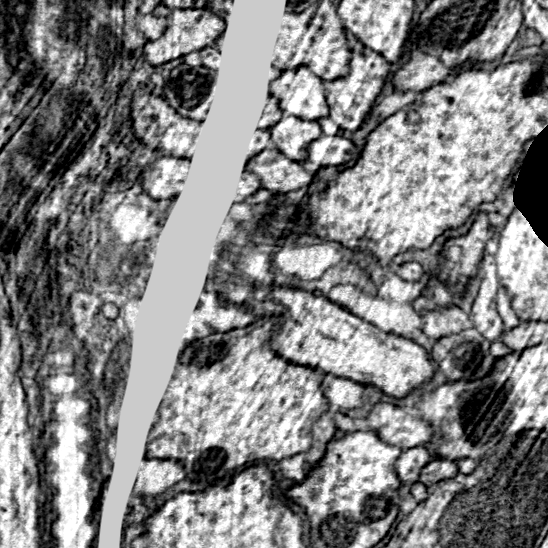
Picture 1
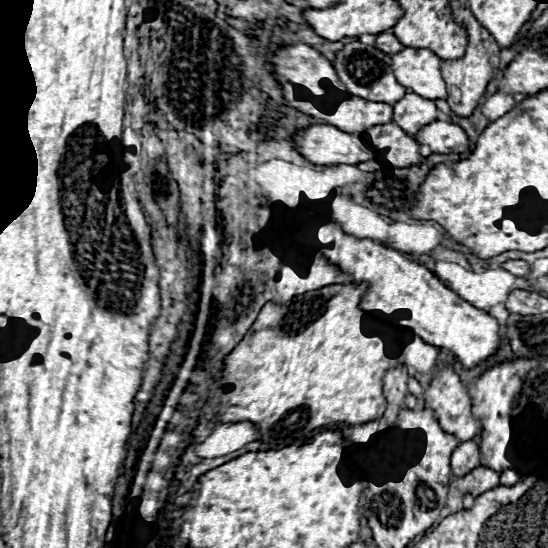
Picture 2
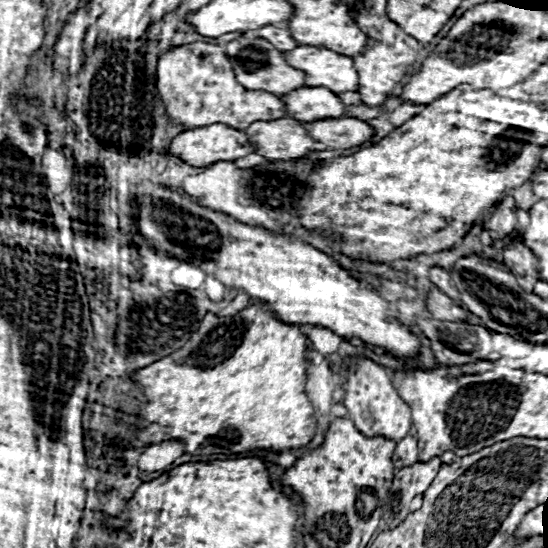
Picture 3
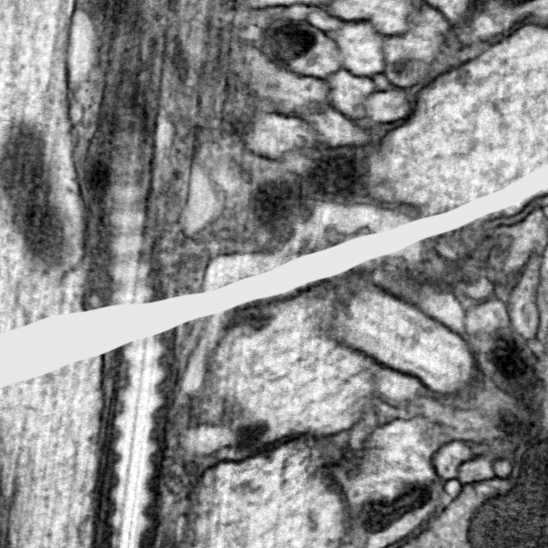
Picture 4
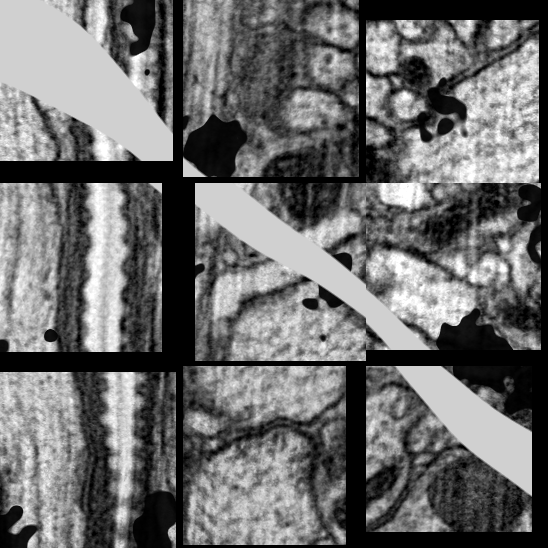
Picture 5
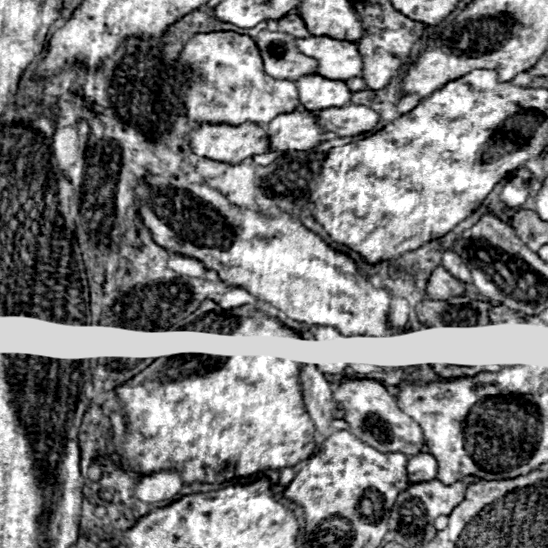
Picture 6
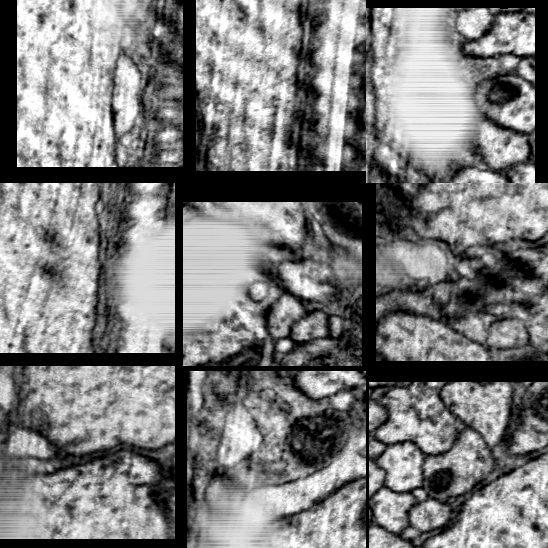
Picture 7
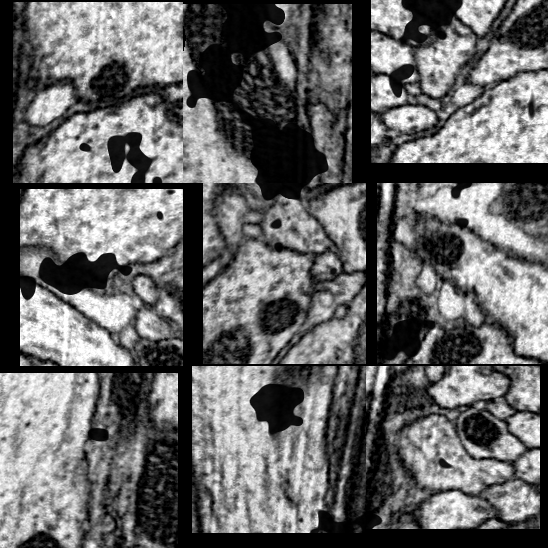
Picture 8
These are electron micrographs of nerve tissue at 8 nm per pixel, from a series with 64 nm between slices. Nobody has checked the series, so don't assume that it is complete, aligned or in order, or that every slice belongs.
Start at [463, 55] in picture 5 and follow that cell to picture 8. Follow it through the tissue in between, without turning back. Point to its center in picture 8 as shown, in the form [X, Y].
[438, 63]

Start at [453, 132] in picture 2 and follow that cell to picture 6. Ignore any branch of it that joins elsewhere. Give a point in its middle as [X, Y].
[346, 122]

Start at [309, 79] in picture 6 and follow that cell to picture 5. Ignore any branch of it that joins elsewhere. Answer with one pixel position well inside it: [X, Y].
[371, 95]

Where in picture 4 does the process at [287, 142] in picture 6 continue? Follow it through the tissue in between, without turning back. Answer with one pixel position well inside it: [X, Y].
[330, 128]

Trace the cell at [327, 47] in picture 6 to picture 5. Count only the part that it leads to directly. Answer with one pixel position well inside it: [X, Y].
[383, 43]

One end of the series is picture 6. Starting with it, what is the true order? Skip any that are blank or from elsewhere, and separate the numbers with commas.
6, 3, 8, 2, 1, 4, 7, 5

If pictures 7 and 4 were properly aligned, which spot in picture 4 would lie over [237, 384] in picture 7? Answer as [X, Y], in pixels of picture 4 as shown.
[198, 144]

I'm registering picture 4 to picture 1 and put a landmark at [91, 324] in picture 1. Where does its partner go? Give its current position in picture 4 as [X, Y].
[170, 271]

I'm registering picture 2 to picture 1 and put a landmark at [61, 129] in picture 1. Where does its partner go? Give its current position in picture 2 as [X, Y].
[196, 64]

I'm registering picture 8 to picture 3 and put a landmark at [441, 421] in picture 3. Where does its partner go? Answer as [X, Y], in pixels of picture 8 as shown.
[355, 236]

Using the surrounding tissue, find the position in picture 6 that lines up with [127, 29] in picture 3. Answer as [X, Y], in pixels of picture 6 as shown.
[157, 11]

